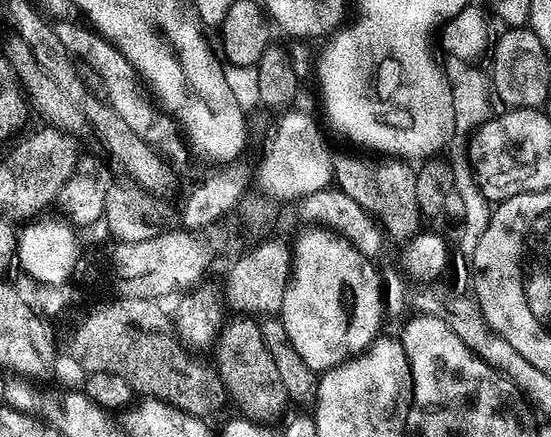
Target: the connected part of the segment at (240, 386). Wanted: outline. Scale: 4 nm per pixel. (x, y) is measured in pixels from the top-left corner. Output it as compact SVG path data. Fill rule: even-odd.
M232 317L221 327L216 337L214 366L220 372L224 386L228 388L229 398L240 406L239 414L253 421L268 421L289 402L284 391L282 377L278 377L278 368L266 341L262 341L259 322L252 317Z

